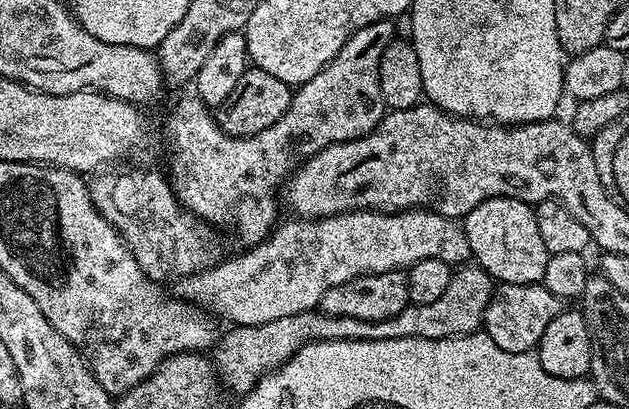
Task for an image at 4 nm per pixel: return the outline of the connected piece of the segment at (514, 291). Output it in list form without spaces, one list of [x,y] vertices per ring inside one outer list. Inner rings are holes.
[[[500,284],[493,289],[482,330],[494,340],[494,344],[498,344],[498,348],[502,348],[502,352],[535,351],[546,324],[550,324],[561,309],[562,299],[551,294],[542,284]]]

